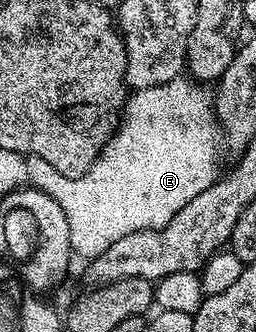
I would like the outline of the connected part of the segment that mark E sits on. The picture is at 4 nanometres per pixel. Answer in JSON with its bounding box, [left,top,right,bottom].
[26,77,221,261]

